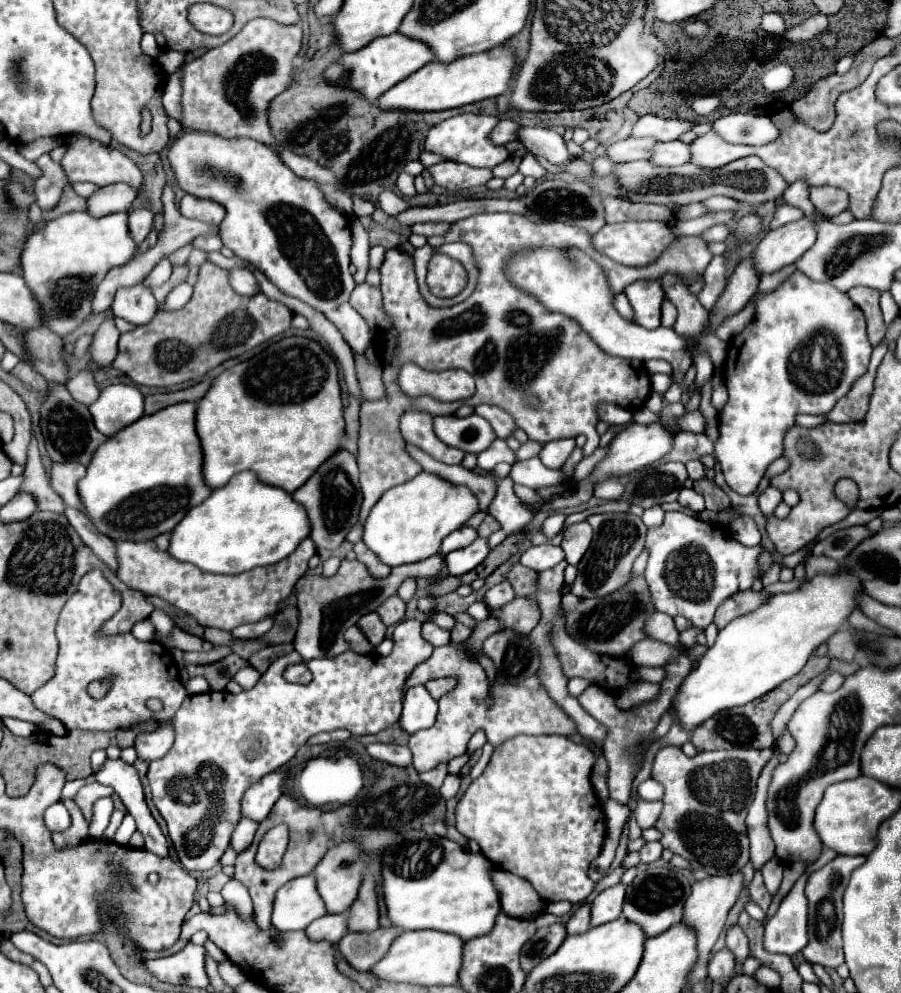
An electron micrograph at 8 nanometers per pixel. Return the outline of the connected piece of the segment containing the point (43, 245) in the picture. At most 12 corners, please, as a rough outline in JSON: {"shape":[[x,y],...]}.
{"shape":[[68,213],[20,255],[42,325],[92,313],[112,265],[136,253],[128,215]]}

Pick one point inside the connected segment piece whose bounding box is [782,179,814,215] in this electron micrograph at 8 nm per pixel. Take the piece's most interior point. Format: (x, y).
(795, 194)

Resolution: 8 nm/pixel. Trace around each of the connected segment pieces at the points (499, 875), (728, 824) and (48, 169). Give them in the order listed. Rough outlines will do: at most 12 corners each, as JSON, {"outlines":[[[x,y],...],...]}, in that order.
{"outlines":[[[492,867],[502,911],[536,917],[546,907],[522,877]],[[772,749],[686,757],[652,779],[664,849],[708,875],[748,863],[744,817]],[[48,155],[36,163],[35,181],[40,209],[56,205],[69,181],[60,163]]]}

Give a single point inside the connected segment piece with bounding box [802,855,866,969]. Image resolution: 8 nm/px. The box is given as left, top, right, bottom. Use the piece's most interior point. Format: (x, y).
(825, 887)

